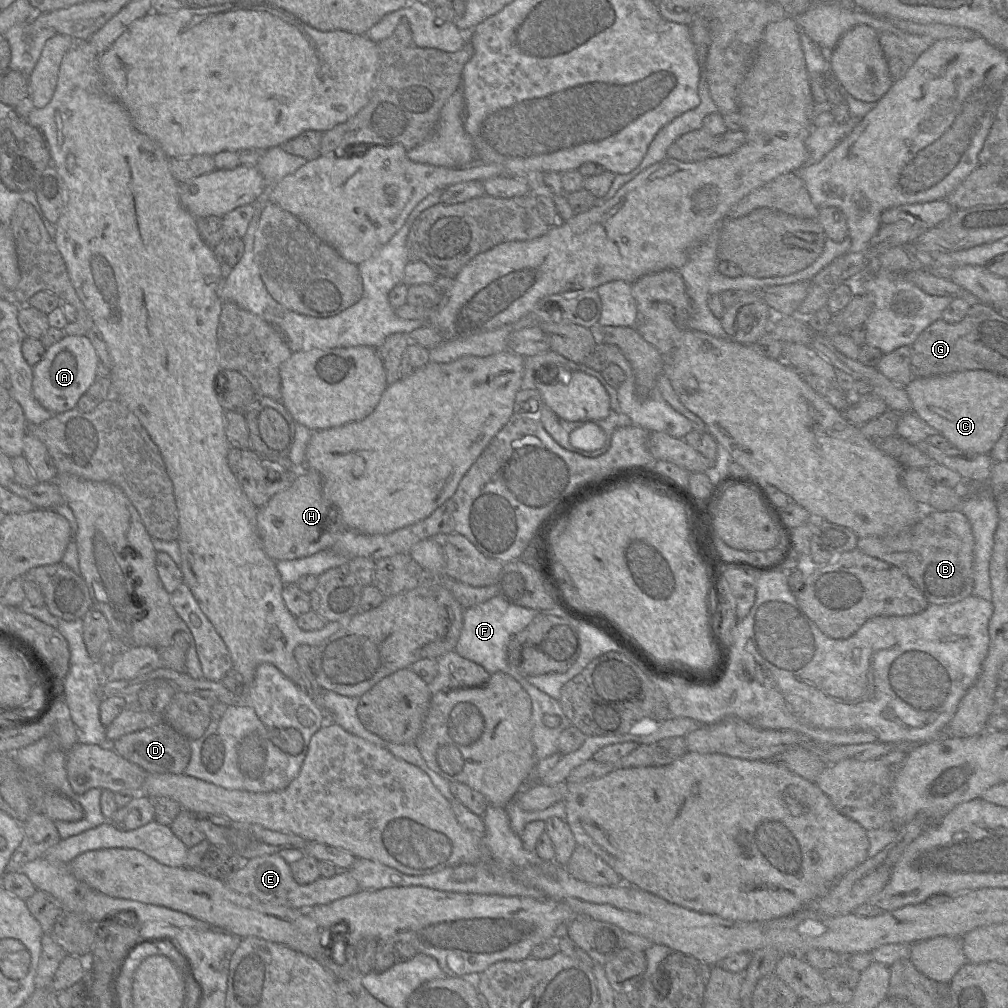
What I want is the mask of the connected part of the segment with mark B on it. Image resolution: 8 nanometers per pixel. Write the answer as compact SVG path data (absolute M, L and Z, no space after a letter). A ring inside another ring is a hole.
M928 510L917 523L900 534L858 538L857 549L904 571L929 604L952 604L973 593L974 536L961 510Z

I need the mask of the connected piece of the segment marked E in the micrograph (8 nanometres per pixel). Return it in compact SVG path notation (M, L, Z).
M278 854L258 856L247 861L226 880L235 891L250 895L265 903L307 910L356 893L359 886L351 872L339 870L333 877L319 877L312 883L301 885L292 875L290 865Z

